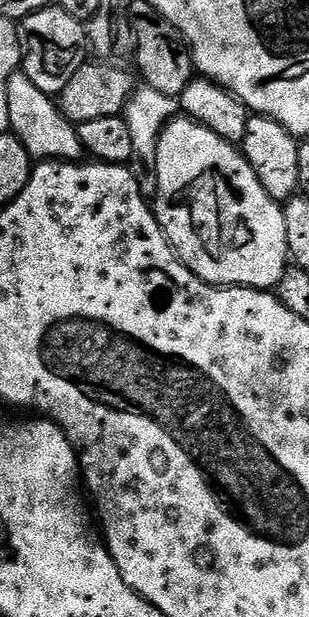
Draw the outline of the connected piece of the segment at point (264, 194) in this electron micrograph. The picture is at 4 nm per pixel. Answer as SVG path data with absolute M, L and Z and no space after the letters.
M186 115L176 116L164 127L157 147L157 191L153 212L163 234L183 264L209 285L271 291L289 268L283 205L274 201L232 142L221 139Z

